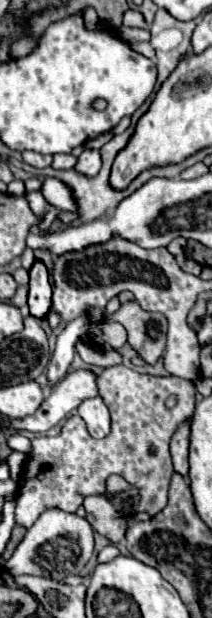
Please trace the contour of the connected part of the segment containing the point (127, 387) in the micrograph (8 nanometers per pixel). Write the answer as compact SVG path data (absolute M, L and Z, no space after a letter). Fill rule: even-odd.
M124 365L108 367L104 373L96 377L98 393L108 405L112 413L112 433L104 441L76 441L76 435L58 435L58 437L38 437L32 441L32 453L28 455L28 465L20 477L20 491L18 491L18 505L16 505L16 523L30 527L38 515L50 507L58 507L62 511L74 513L86 495L104 493L106 479L112 473L120 473L128 483L138 485L142 491L142 499L136 505L138 511L148 511L150 515L160 513L168 503L168 487L174 475L172 457L168 451L168 443L176 429L188 421L194 413L196 403L196 387L192 381L187 381L174 376L156 377L148 374L136 373ZM170 395L178 397L176 407L170 411L166 409L166 399Z

